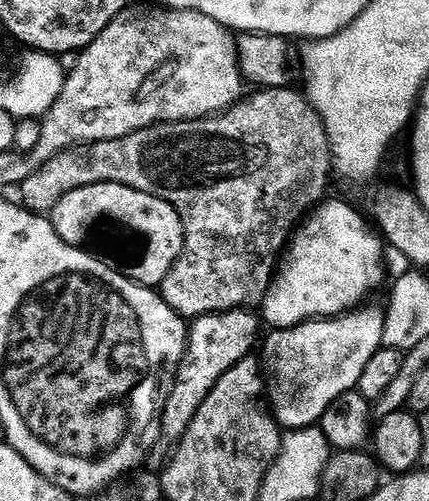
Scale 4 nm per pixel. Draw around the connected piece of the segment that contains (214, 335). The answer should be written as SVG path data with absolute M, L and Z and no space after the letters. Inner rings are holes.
M244 308L230 309L226 313L209 313L189 322L190 334L186 337L186 350L182 353L178 374L174 377L174 386L171 387L170 394L167 397L165 394L164 404L160 409L162 433L170 443L176 443L184 435L184 431L188 431L188 423L196 419L200 403L208 399L218 380L228 371L232 371L236 363L255 352L253 349L258 341L258 321L260 325L257 312Z

